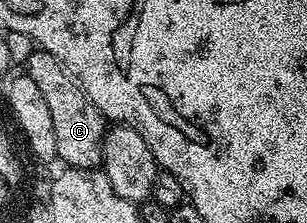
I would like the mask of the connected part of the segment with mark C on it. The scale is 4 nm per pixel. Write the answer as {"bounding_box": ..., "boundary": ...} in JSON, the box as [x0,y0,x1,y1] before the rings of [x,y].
{"bounding_box":[23,49,107,169],"boundary":[[[35,49],[29,60],[23,65],[24,70],[35,81],[43,101],[47,101],[47,110],[51,112],[51,121],[55,128],[55,149],[57,159],[73,169],[97,169],[102,166],[105,150],[105,132],[107,120],[99,109],[83,93],[77,80],[65,70],[65,66],[51,53]]]}

